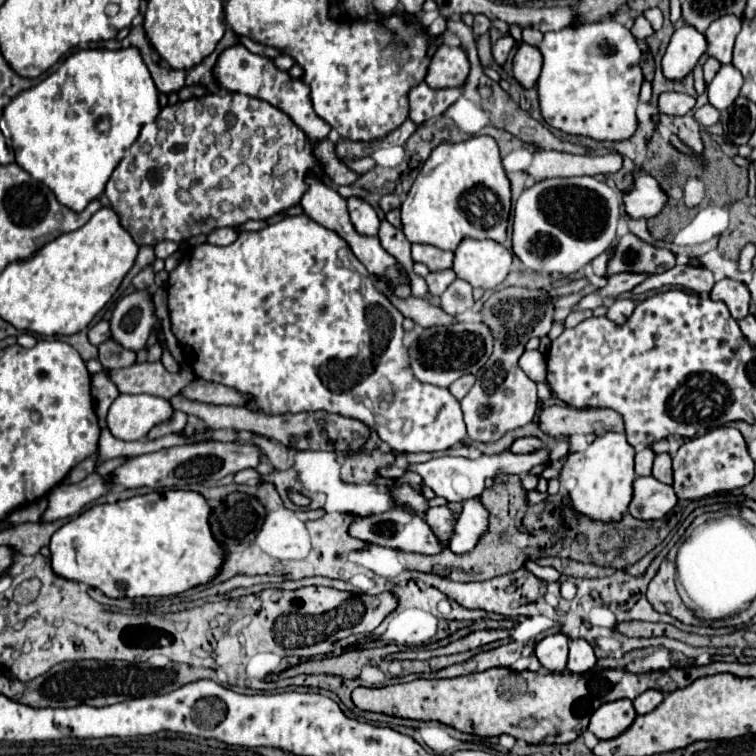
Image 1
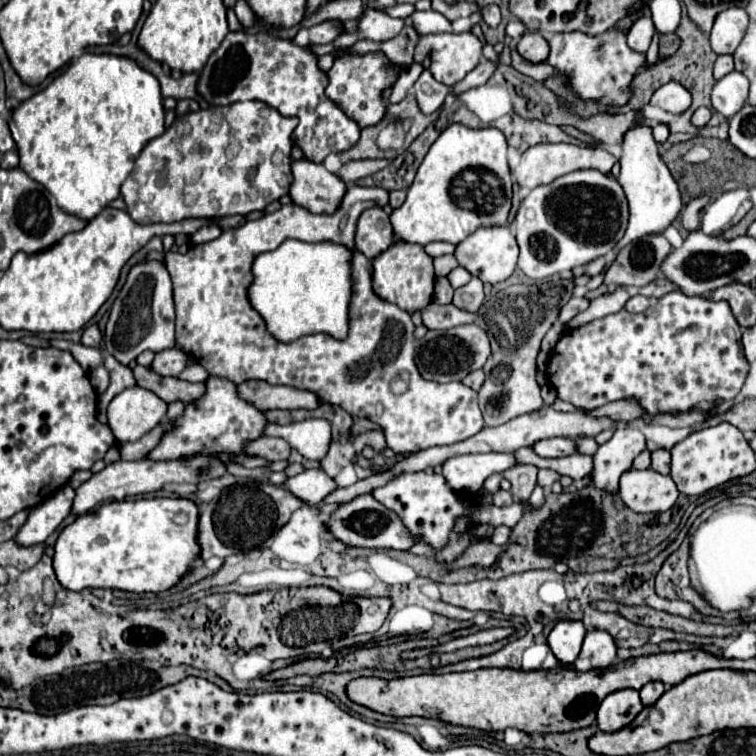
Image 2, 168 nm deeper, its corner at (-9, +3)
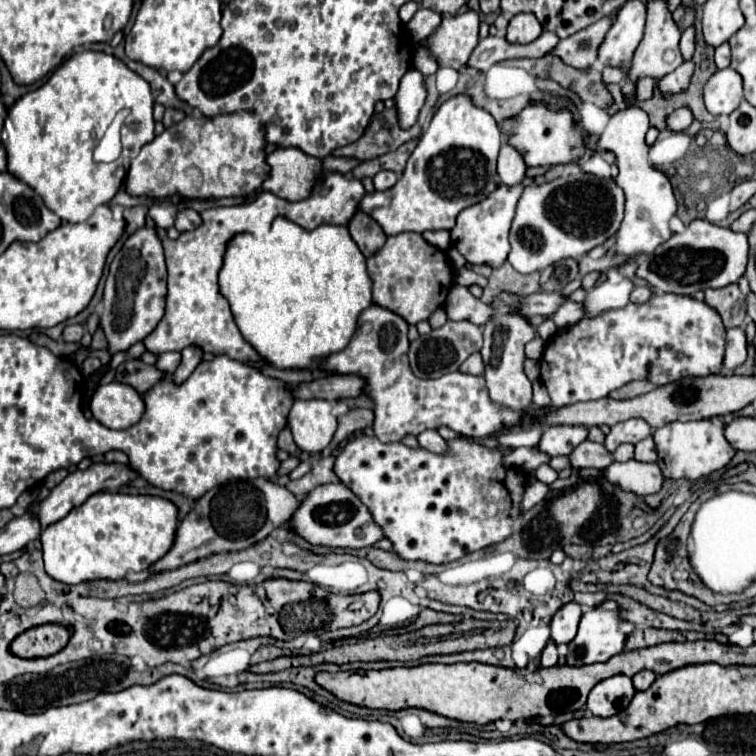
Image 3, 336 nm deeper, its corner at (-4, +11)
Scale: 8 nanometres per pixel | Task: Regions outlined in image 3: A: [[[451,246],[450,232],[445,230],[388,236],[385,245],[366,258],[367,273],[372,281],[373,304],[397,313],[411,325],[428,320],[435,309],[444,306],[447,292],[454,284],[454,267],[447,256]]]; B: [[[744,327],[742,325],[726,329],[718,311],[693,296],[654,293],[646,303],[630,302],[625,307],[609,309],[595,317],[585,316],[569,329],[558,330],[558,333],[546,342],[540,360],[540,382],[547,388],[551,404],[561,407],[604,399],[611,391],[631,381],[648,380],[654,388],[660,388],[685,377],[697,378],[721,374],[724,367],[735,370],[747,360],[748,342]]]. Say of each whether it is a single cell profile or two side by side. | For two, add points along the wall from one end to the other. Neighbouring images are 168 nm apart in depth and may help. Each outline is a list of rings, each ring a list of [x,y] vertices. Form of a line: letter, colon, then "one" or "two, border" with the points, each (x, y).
A: two, border (422, 234), (430, 244), (446, 252)
B: two, border (727, 329), (724, 333), (724, 366)

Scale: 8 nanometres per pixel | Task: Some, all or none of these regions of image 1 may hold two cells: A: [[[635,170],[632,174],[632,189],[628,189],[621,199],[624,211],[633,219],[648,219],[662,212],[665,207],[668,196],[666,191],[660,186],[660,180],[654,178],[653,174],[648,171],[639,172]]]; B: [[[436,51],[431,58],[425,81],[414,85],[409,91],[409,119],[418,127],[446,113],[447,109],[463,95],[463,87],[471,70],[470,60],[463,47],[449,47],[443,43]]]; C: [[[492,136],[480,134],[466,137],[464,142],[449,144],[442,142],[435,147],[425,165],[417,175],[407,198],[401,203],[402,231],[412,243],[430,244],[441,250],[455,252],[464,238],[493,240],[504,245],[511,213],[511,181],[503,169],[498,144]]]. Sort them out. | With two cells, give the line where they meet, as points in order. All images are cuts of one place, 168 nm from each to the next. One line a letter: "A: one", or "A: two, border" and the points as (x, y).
A: one
B: two, border (424, 82), (431, 88), (437, 89), (442, 87), (462, 88)
C: one

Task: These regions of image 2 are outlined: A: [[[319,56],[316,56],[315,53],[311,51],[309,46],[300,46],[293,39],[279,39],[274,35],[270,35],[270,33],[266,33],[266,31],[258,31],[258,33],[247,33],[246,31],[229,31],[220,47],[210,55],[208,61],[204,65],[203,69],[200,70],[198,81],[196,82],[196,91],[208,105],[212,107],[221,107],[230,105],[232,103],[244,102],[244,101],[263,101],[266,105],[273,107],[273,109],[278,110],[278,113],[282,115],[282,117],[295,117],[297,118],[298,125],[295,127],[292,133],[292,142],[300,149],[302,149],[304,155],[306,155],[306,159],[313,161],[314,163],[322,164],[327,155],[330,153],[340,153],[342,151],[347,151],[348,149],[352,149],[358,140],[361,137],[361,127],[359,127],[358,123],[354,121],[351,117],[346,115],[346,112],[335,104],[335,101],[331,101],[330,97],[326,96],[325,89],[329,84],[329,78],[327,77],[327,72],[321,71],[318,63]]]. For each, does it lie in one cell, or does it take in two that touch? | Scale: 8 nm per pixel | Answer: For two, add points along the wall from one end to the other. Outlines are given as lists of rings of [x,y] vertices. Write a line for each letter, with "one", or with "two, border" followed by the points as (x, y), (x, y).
A: one

